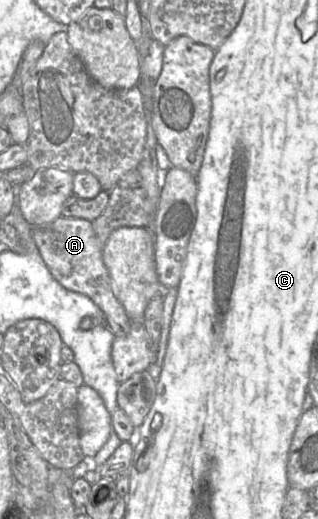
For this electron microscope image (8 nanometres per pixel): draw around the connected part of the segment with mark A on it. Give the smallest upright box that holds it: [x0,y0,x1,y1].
[31,217,131,336]

